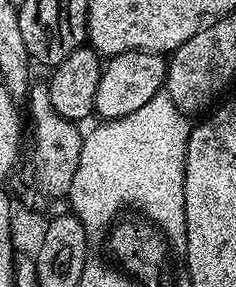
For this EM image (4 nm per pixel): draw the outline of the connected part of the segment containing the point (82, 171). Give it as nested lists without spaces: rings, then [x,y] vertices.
[[[162,91],[156,93],[147,103],[143,103],[139,111],[131,111],[131,115],[126,117],[106,120],[98,129],[87,133],[81,142],[79,167],[75,167],[75,179],[71,179],[67,194],[67,202],[69,201],[70,207],[73,208],[70,209],[72,216],[81,220],[86,233],[104,234],[111,225],[109,217],[115,216],[124,205],[130,205],[133,209],[142,209],[162,229],[160,232],[167,238],[170,246],[184,246],[185,147],[189,144],[191,128],[190,122],[185,121],[188,121],[186,114],[179,112],[168,92]]]

